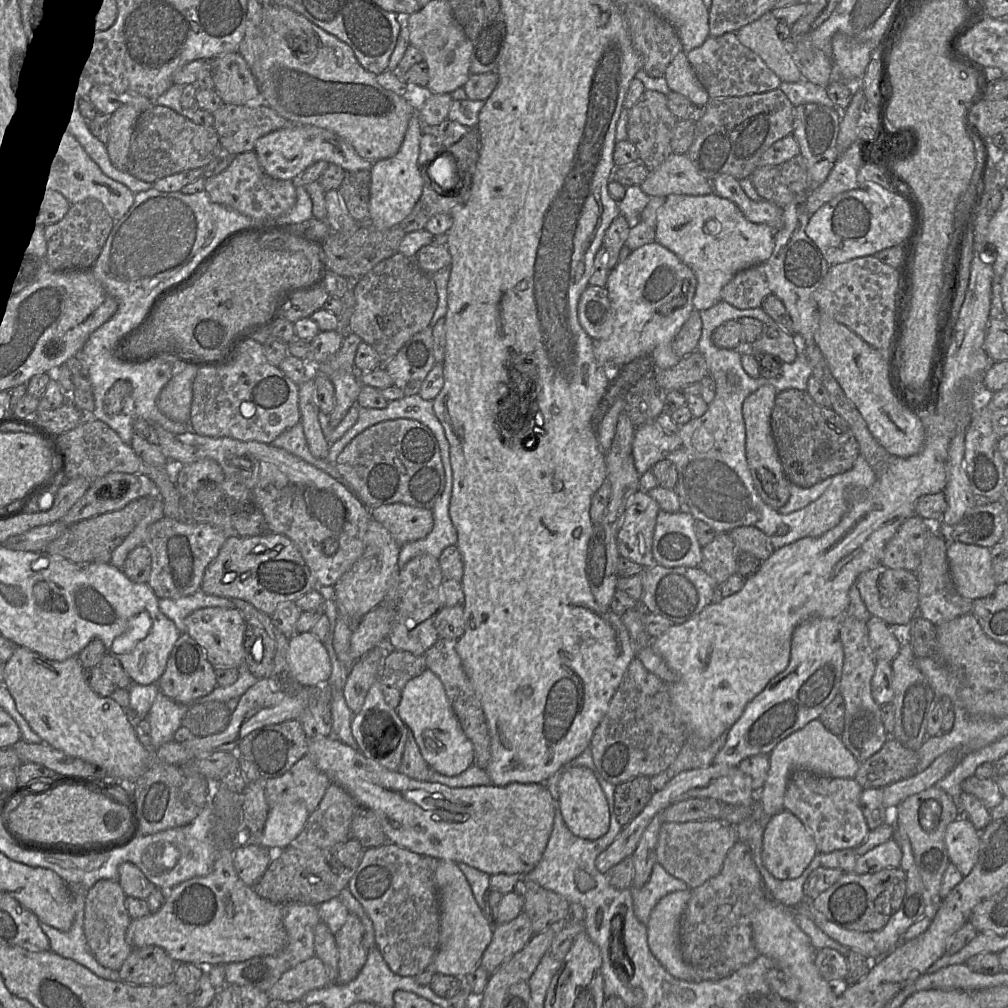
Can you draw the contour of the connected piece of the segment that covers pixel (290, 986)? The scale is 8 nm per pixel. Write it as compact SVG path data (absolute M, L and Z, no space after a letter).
M316 956L284 972L266 992L270 1000L301 1000L306 993L330 984L325 964Z

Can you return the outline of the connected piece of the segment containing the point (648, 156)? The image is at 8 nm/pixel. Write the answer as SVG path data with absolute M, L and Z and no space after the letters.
M645 90L635 105L628 109L627 139L637 149L639 162L650 170L657 169L672 153L671 140L678 120L667 104L667 95Z

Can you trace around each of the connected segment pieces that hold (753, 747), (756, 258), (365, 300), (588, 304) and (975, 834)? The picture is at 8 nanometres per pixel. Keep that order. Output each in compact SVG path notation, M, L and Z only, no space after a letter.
M813 617L795 628L787 667L772 678L764 689L745 706L741 716L728 729L725 744L715 756L713 763L738 766L743 759L749 756L769 754L781 740L820 716L839 692L844 661L839 622L840 618Z
M714 192L709 195L669 195L657 211L655 241L673 252L695 274L695 310L707 310L721 301L725 285L744 269L765 263L771 256L775 230L748 221L736 204Z
M397 252L379 262L356 283L355 307L349 321L349 331L376 351L382 366L413 335L429 325L438 303L432 275L423 272L414 257L407 258Z
M590 284L586 287L578 301L578 320L592 340L609 337L614 316L606 287Z
M961 816L947 826L944 841L950 862L964 877L967 876L978 858L980 832L965 816Z

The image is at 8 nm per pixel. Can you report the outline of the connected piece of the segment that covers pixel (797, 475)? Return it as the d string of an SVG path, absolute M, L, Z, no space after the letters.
M791 388L777 393L771 428L786 477L802 488L851 469L859 455L858 443L848 423L832 408L818 405L807 390Z

